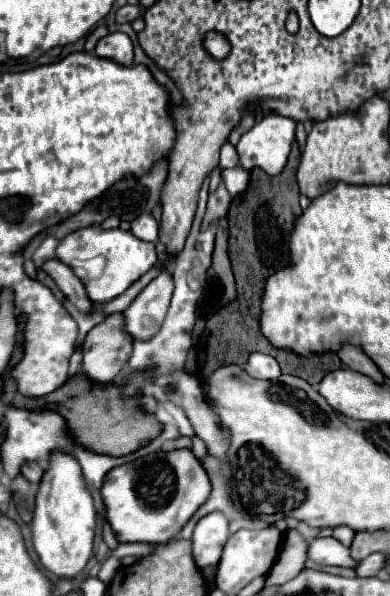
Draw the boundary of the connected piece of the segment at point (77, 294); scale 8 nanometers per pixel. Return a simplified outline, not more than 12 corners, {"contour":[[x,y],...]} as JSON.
{"contour":[[45,259],[41,269],[71,303],[91,311],[83,283],[59,259]]}

